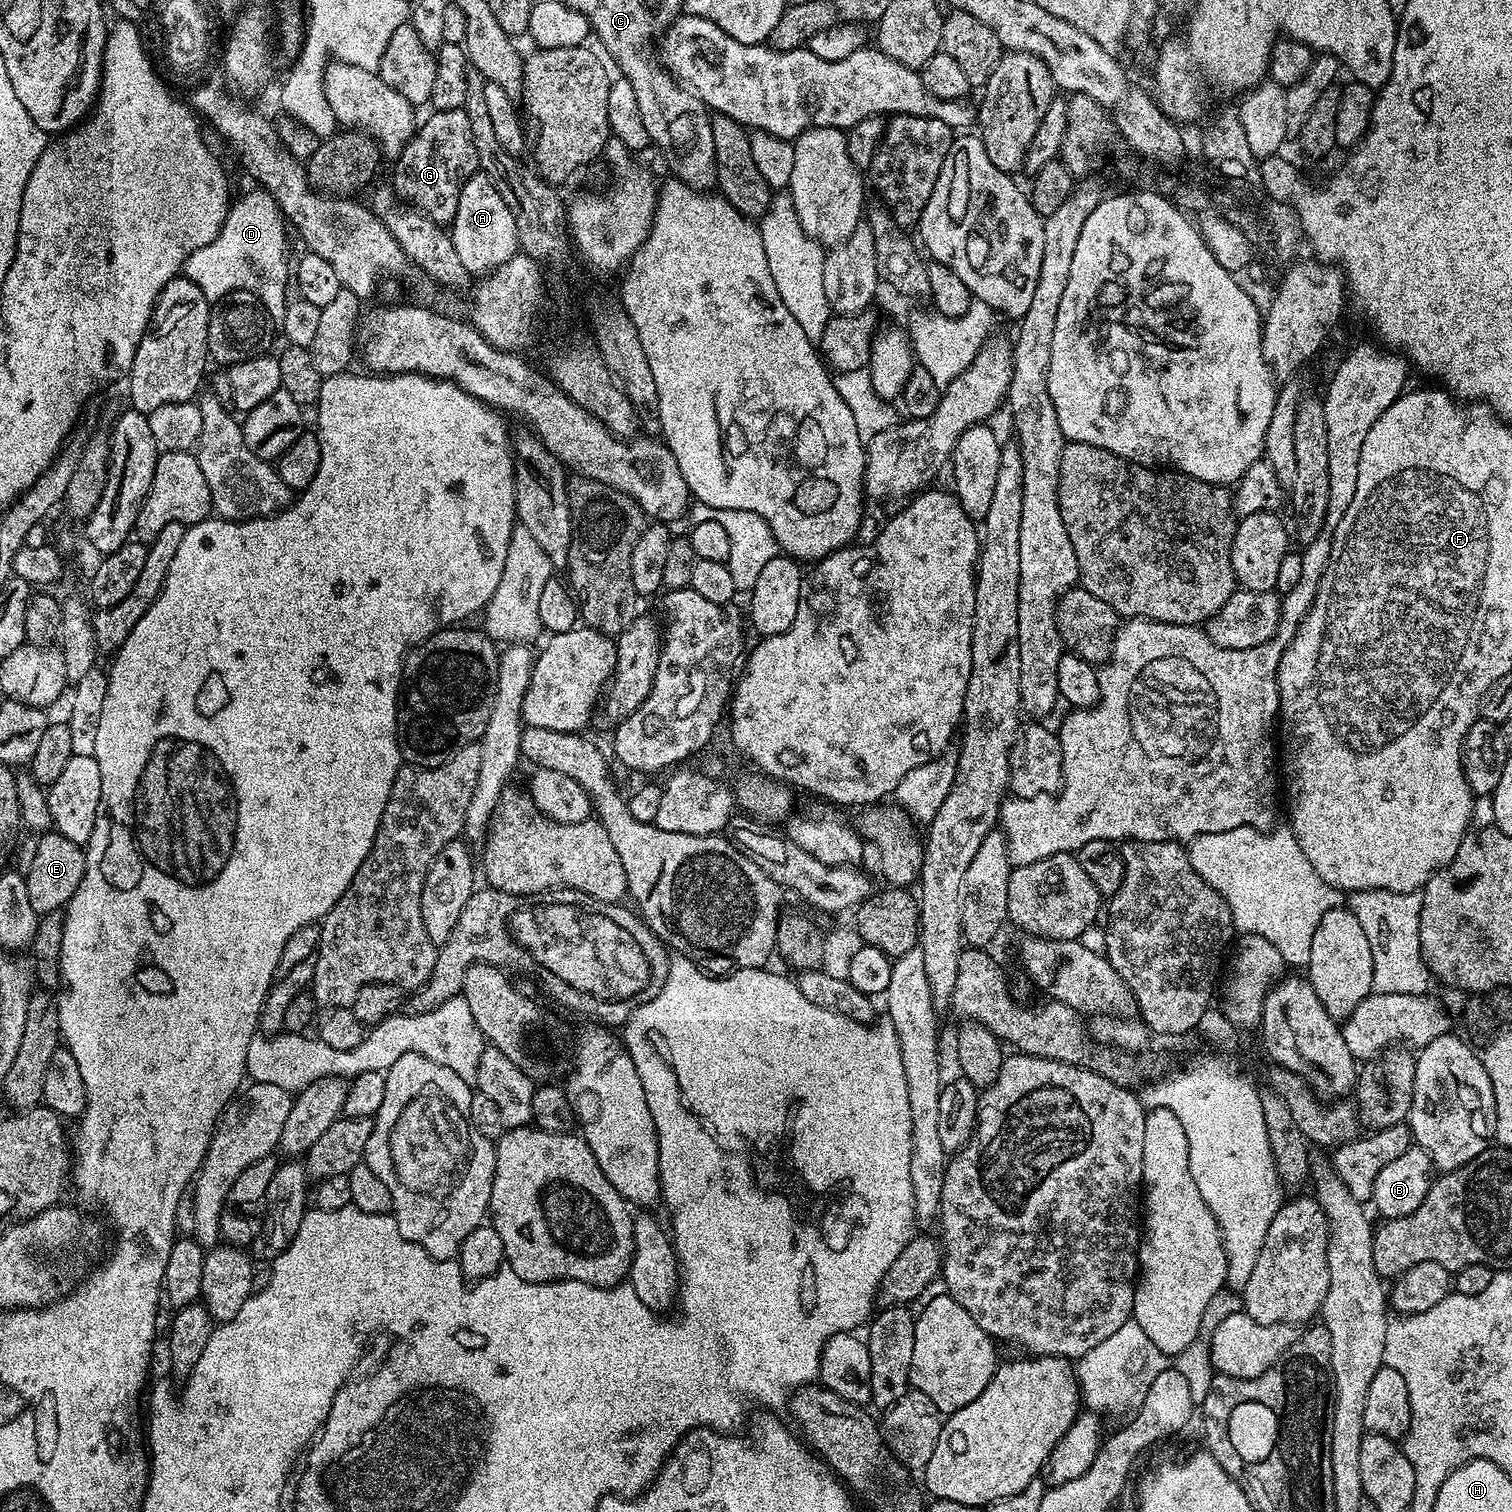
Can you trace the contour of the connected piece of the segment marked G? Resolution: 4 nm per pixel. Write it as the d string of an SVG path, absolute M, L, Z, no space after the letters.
M463 108L433 111L428 121L421 123L395 161L392 184L397 197L413 196L415 207L431 220L450 222L458 210L461 183L480 167L474 134L470 134L470 119Z

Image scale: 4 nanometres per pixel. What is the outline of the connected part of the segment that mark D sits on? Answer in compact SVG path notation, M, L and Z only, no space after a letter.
M259 186L253 189L229 207L227 218L214 242L207 243L206 246L200 247L194 254L188 256L182 270L188 279L203 290L209 303L212 304L219 303L230 293L238 290L246 289L255 292L260 301L266 305L273 325L280 326L289 305L290 295L288 296L287 292L288 288L290 292L292 278L290 262L288 264L286 260L286 234L284 232L286 222L275 198Z

